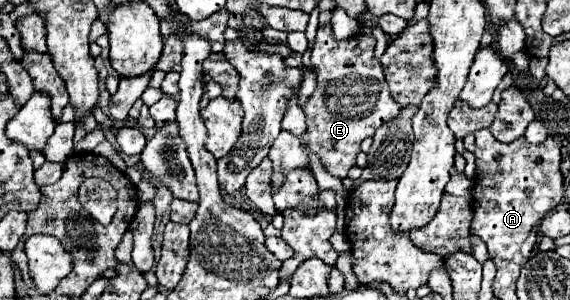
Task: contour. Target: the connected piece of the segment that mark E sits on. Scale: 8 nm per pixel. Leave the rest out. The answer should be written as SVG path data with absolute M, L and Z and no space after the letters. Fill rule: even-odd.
M330 24L328 26L320 26L318 28L318 34L316 34L316 42L314 42L314 48L312 48L312 64L314 64L314 70L318 74L318 86L314 90L314 94L306 100L306 104L302 106L302 110L306 112L306 122L308 122L308 128L302 136L294 136L292 132L288 130L282 130L280 136L274 140L272 148L270 148L270 154L268 158L272 160L272 188L278 190L286 178L286 174L290 170L296 170L296 168L308 168L310 166L310 152L316 152L316 156L320 158L322 166L336 178L346 178L348 170L356 164L356 156L360 152L360 142L368 136L374 136L376 128L384 122L388 122L390 118L398 116L400 114L400 106L398 102L394 102L394 98L390 98L390 90L388 90L388 82L384 78L384 70L380 66L380 62L374 58L374 44L376 40L372 36L364 36L364 34L358 34L358 36L352 36L344 42L338 42L334 40L332 36L332 30L330 30ZM356 82L366 82L362 84L362 88L354 90L354 86L358 86Z

